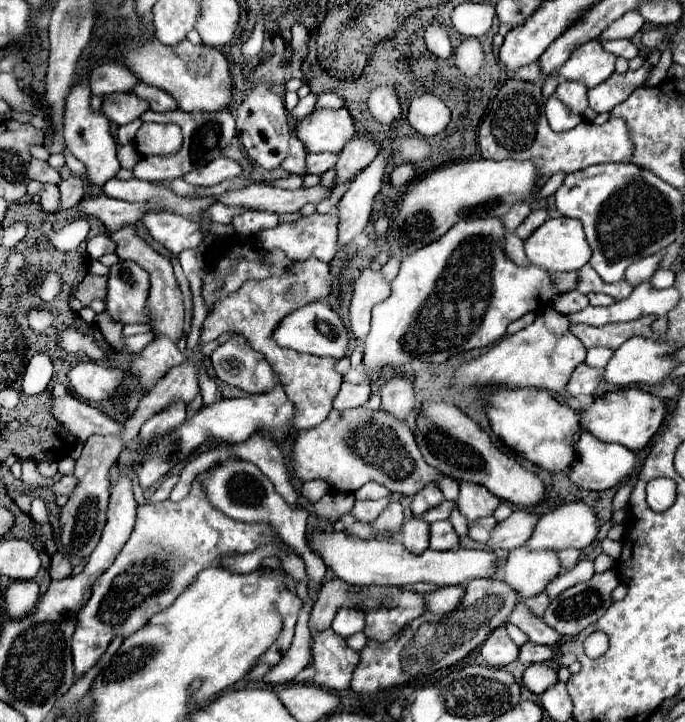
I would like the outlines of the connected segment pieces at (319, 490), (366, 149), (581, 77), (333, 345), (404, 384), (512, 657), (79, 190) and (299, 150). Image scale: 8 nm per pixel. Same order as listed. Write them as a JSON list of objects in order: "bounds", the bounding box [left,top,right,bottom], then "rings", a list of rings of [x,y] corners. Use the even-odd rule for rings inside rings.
[{"bounds":[300,481,330,503],"rings":[[[310,481],[310,483],[304,483],[302,489],[300,489],[302,497],[304,497],[306,501],[310,501],[310,503],[320,501],[322,495],[326,495],[328,491],[330,491],[330,485],[324,483],[324,481]]]},{"bounds":[330,135,380,189],"rings":[[[358,135],[352,141],[348,141],[348,145],[338,155],[336,181],[330,185],[330,189],[354,179],[364,167],[368,167],[368,163],[372,163],[372,159],[378,155],[378,149],[380,147],[374,141],[366,141]]]},{"bounds":[560,41,616,87],"rings":[[[588,41],[572,51],[572,57],[560,67],[560,77],[580,81],[586,87],[596,87],[614,73],[616,57],[604,51],[600,41]]]},{"bounds":[272,301,348,359],"rings":[[[314,301],[312,305],[304,305],[302,309],[296,309],[292,313],[288,313],[280,325],[274,329],[272,339],[280,345],[280,347],[288,347],[294,349],[298,353],[308,353],[308,355],[318,355],[318,357],[336,357],[342,359],[346,355],[348,349],[348,331],[342,323],[342,319],[338,317],[338,313],[324,305],[322,301]],[[290,333],[312,333],[312,345],[290,345]]]},{"bounds":[380,375,414,421],"rings":[[[394,375],[380,389],[380,395],[382,395],[382,409],[392,413],[394,417],[400,417],[400,421],[404,421],[414,407],[412,383],[404,375]]]},{"bounds":[480,627,518,667],"rings":[[[498,627],[480,647],[480,655],[490,667],[506,667],[518,659],[518,645],[508,637],[506,627]]]},{"bounds":[58,175,84,211],"rings":[[[70,175],[68,179],[62,179],[58,183],[60,187],[60,205],[58,211],[74,207],[84,197],[84,181],[78,175]]]},{"bounds":[282,137,306,175],"rings":[[[298,137],[290,139],[290,153],[288,157],[282,161],[282,169],[286,169],[288,173],[296,173],[296,175],[304,175],[304,165],[306,165],[306,151],[304,145]]]}]

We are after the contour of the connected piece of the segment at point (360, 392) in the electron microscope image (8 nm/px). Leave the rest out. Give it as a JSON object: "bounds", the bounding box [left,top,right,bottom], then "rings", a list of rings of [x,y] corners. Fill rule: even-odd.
{"bounds":[334,381,370,409],"rings":[[[344,381],[336,399],[334,399],[334,407],[336,409],[350,409],[356,405],[364,405],[368,401],[368,397],[370,397],[370,385],[368,383],[354,385],[354,383]]]}

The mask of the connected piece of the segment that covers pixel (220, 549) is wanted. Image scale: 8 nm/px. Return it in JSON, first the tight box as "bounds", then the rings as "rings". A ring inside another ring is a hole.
{"bounds":[72,483,274,677],"rings":[[[194,483],[190,495],[186,499],[178,501],[178,503],[162,501],[162,503],[140,505],[136,525],[134,525],[134,531],[130,535],[130,539],[126,541],[124,549],[118,553],[116,561],[98,577],[96,585],[92,587],[90,601],[78,613],[78,625],[76,625],[78,629],[76,629],[74,639],[72,639],[74,675],[82,677],[86,671],[90,671],[100,661],[100,657],[104,655],[106,647],[110,645],[110,641],[114,637],[132,635],[134,631],[144,627],[144,623],[148,623],[148,619],[152,615],[156,615],[162,609],[170,607],[170,603],[174,603],[174,599],[188,585],[194,583],[194,579],[198,577],[198,573],[202,569],[206,569],[206,567],[222,567],[220,561],[226,555],[250,553],[256,547],[264,545],[264,541],[270,541],[272,537],[274,537],[274,529],[270,529],[268,525],[232,521],[230,517],[226,517],[224,513],[214,509],[208,503],[208,499],[204,497],[204,491],[202,491],[200,483]]]}

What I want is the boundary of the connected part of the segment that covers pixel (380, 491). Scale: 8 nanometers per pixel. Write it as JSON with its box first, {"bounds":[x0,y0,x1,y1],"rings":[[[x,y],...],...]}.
{"bounds":[354,483,390,501],"rings":[[[366,483],[364,487],[360,487],[358,491],[354,491],[354,497],[358,501],[368,501],[368,499],[382,499],[382,497],[390,497],[390,491],[378,483]]]}

